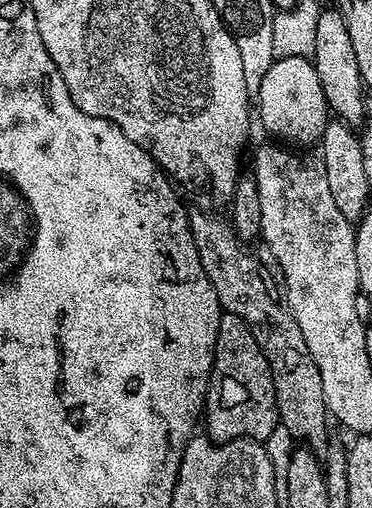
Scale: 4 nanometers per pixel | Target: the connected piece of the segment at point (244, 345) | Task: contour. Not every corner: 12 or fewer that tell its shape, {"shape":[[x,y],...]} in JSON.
{"shape":[[223,312],[204,406],[215,443],[279,428],[256,335]]}

